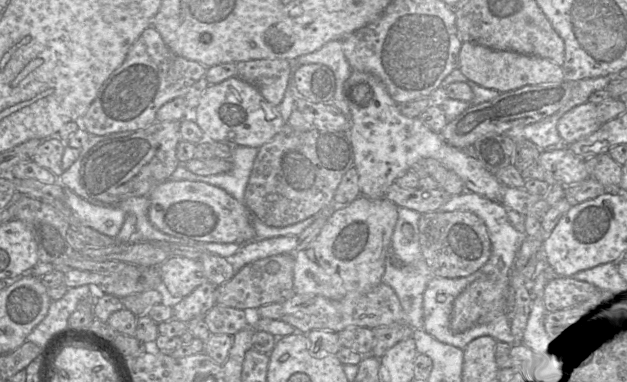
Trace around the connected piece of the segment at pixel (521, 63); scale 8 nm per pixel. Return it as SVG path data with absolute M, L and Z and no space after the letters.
M463 42L459 53L459 69L478 85L508 92L527 85L559 83L564 81L562 66L539 56L529 56L513 51L493 50L473 42Z

